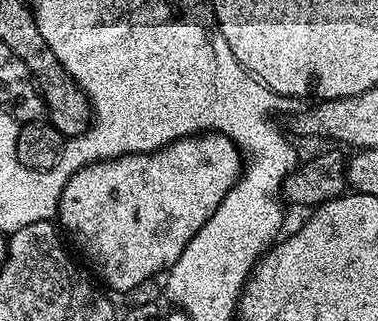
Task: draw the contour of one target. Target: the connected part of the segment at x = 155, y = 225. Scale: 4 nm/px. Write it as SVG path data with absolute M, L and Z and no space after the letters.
M224 134L185 136L155 152L81 168L60 196L56 220L111 293L130 292L172 267L243 171L242 153Z

